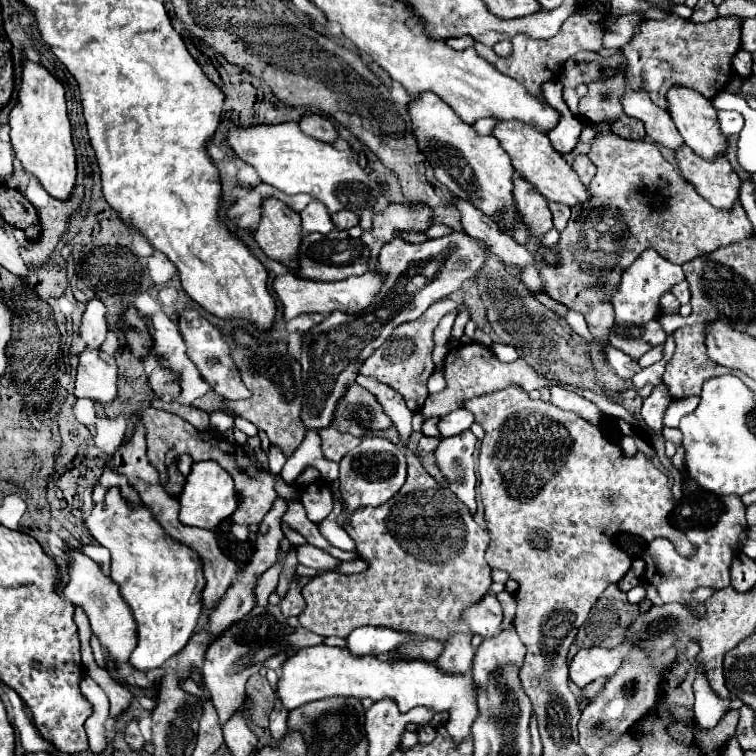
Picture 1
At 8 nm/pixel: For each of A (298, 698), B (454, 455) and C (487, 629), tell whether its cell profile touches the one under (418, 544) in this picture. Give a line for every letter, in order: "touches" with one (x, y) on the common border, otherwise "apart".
A: touches (449, 671)
B: touches (460, 500)
C: touches (469, 608)

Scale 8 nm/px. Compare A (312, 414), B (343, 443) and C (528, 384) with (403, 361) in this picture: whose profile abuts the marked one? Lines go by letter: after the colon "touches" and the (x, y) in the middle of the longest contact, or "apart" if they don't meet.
A: touches (399, 326)
B: apart
C: touches (424, 402)

